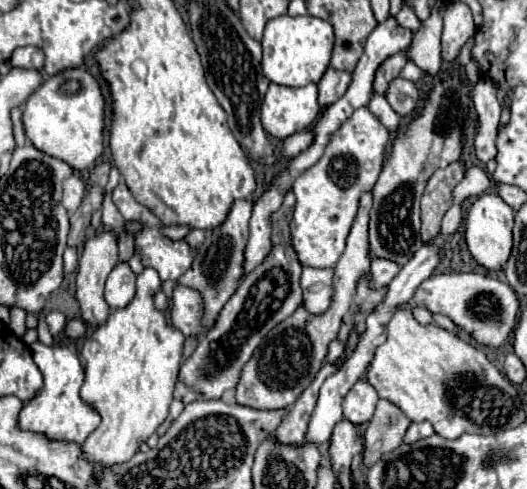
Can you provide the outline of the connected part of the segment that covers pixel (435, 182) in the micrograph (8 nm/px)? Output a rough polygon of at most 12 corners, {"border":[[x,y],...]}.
{"border":[[460,162],[436,170],[422,196],[422,240],[440,234]]}

